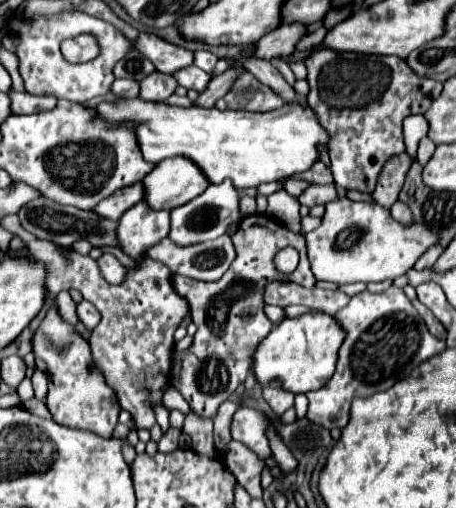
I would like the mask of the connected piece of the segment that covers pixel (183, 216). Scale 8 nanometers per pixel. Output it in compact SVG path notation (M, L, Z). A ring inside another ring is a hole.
M224 181L220 185L210 185L202 195L196 199L188 201L186 205L180 205L172 209L172 229L170 229L170 239L180 245L188 243L202 243L210 239L218 239L220 235L226 233L228 225L238 223L242 219L240 215L240 205L238 205L238 191L232 183Z

